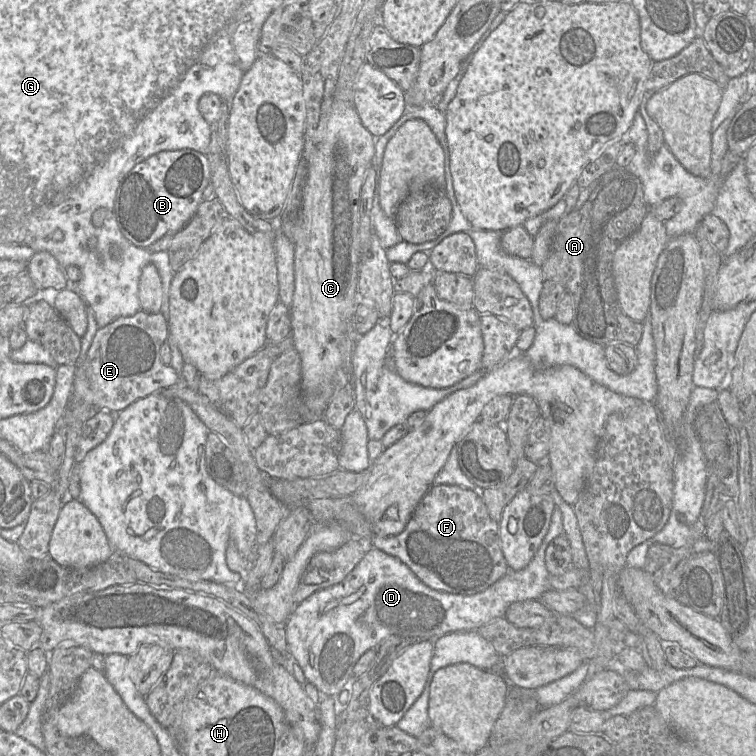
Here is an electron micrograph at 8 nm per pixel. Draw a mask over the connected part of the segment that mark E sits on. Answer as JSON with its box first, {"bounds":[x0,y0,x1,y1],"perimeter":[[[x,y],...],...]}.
{"bounds":[86,310,181,413],"perimeter":[[[143,310],[99,328],[86,356],[92,406],[119,413],[138,399],[179,384],[181,375],[170,364],[164,364],[160,356],[160,348],[168,336],[169,326],[164,316]]]}

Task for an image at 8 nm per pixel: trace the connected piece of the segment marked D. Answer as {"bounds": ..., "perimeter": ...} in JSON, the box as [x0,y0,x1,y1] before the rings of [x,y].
{"bounds":[285,545,550,696],"perimeter":[[[540,545],[524,569],[509,570],[492,586],[474,595],[451,594],[431,589],[398,558],[373,547],[341,583],[317,591],[295,606],[285,622],[289,656],[297,661],[307,681],[314,684],[320,692],[329,696],[338,695],[353,676],[353,668],[359,658],[369,649],[377,648],[389,637],[399,636],[416,643],[435,641],[453,632],[477,631],[490,620],[504,617],[512,603],[539,600],[544,592],[550,590],[550,573],[545,565],[546,547]]]}

